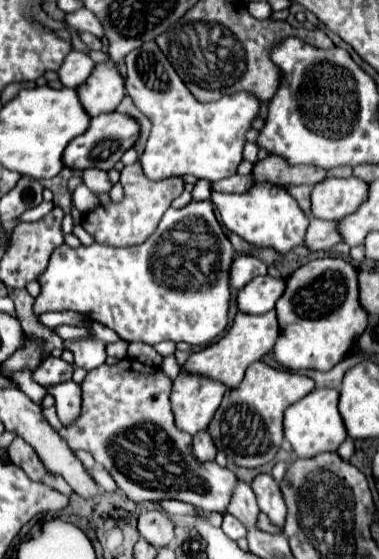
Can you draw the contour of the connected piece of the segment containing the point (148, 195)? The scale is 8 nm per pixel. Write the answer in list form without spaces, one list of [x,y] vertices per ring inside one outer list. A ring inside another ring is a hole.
[[[140,164],[124,166],[124,170],[120,172],[120,184],[124,188],[124,198],[120,202],[100,204],[98,208],[94,208],[82,218],[82,228],[94,238],[94,242],[116,246],[116,248],[136,246],[148,240],[148,236],[156,230],[158,222],[162,220],[164,212],[170,208],[172,200],[184,192],[182,178],[166,178],[166,180],[154,182],[144,176]]]

